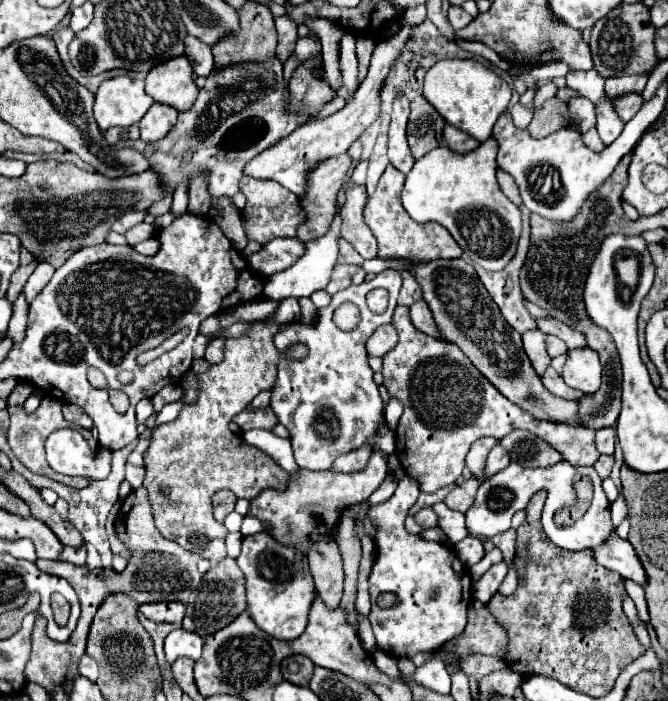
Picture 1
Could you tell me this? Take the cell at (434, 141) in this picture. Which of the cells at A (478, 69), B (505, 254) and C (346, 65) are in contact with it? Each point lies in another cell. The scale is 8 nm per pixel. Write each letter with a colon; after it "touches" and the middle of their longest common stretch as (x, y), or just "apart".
A: touches (433, 106)
B: touches (430, 150)
C: apart

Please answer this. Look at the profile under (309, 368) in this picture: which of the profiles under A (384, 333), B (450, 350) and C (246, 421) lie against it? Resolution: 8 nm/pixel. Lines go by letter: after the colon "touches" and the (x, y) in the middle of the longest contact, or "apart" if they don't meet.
A: touches (372, 335)
B: touches (395, 441)
C: touches (274, 414)

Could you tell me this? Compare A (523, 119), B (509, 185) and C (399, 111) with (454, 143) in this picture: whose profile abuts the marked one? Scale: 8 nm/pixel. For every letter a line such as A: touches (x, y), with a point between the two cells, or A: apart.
A: apart
B: apart
C: apart

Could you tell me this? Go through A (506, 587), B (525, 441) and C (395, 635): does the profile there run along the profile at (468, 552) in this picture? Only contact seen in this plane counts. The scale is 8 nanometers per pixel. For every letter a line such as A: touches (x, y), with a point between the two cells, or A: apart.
A: apart
B: apart
C: touches (459, 558)

